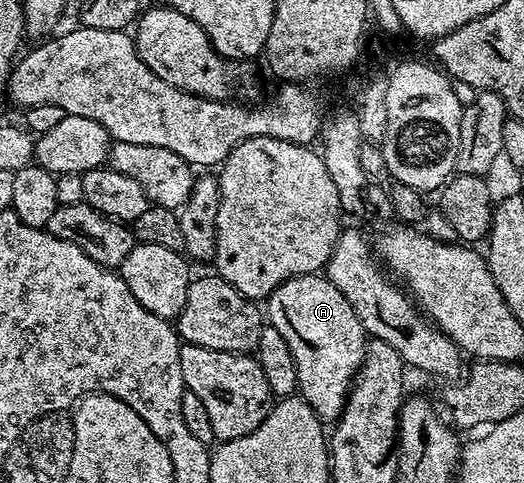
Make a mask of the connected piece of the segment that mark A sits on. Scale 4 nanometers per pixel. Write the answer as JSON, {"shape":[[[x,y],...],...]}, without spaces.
{"shape":[[[327,275],[295,276],[282,282],[266,301],[266,320],[286,338],[290,354],[294,354],[294,366],[298,370],[298,395],[312,407],[321,422],[334,422],[342,414],[348,402],[348,390],[364,357],[366,333],[354,306],[346,302],[342,290],[328,280]]]}

